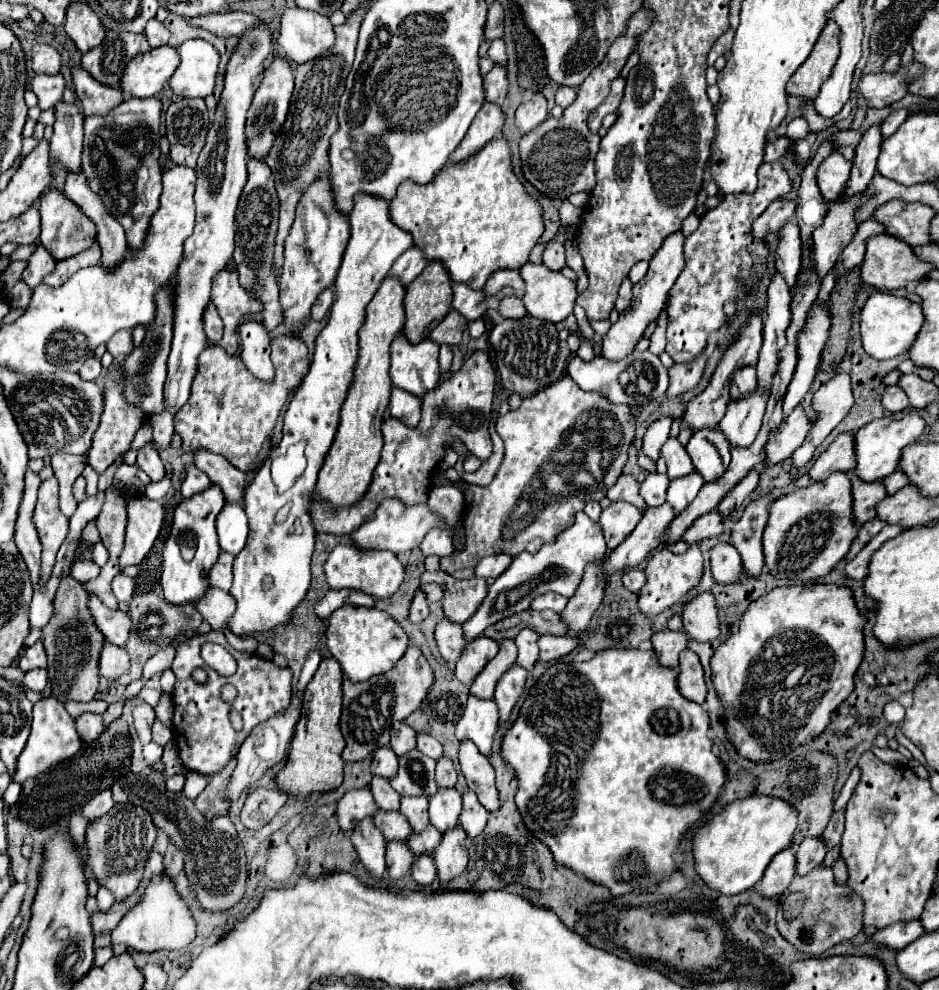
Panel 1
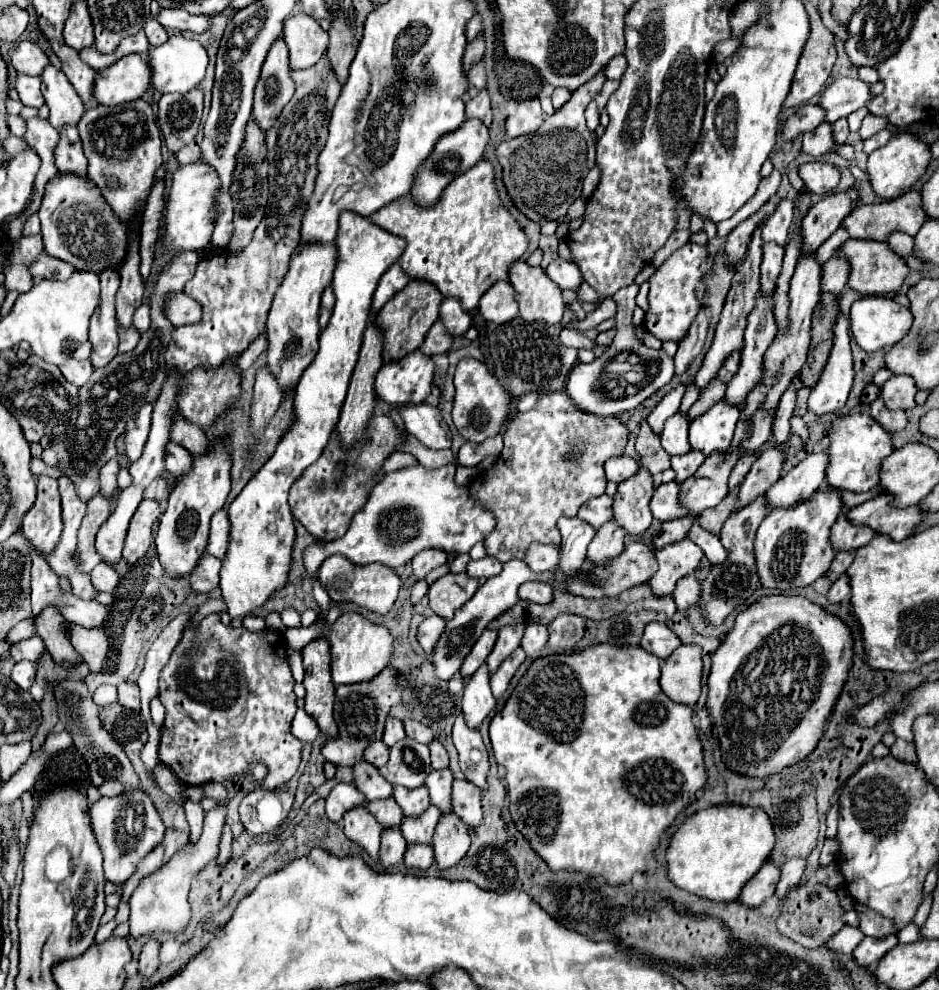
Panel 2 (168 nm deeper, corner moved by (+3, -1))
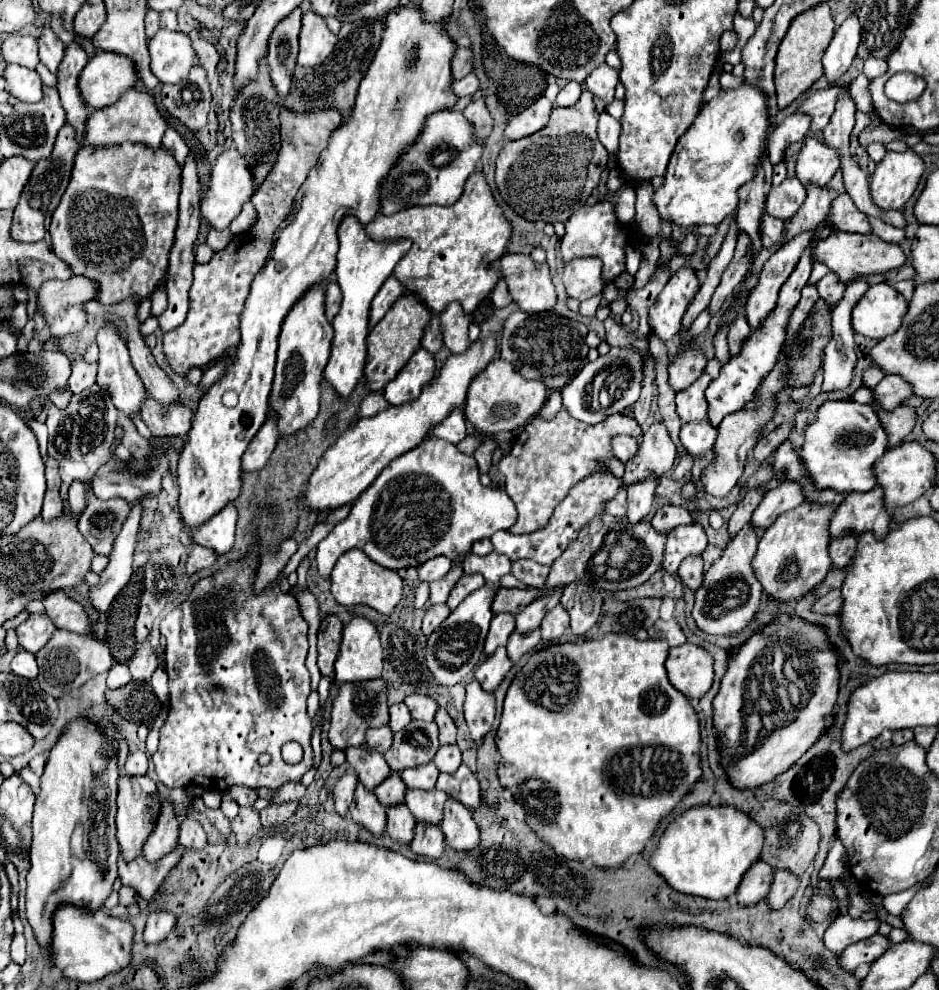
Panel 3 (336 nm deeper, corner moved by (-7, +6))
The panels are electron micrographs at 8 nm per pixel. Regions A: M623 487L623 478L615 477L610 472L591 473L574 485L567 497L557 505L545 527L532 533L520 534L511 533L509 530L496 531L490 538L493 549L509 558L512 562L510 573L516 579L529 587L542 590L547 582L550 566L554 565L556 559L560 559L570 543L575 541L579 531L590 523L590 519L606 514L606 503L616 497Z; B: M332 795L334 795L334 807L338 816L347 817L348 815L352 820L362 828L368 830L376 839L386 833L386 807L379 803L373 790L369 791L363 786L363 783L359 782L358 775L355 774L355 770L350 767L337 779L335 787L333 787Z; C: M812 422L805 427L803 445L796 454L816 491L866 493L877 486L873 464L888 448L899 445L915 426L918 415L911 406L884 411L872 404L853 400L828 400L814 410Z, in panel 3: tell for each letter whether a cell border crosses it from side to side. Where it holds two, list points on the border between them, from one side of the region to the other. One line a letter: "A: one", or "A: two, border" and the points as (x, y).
A: two, border (512, 562), (517, 559), (532, 559), (549, 566)
B: two, border (358, 781), (347, 809), (349, 814)
C: two, border (876, 408), (875, 412), (880, 426), (886, 434), (888, 447)

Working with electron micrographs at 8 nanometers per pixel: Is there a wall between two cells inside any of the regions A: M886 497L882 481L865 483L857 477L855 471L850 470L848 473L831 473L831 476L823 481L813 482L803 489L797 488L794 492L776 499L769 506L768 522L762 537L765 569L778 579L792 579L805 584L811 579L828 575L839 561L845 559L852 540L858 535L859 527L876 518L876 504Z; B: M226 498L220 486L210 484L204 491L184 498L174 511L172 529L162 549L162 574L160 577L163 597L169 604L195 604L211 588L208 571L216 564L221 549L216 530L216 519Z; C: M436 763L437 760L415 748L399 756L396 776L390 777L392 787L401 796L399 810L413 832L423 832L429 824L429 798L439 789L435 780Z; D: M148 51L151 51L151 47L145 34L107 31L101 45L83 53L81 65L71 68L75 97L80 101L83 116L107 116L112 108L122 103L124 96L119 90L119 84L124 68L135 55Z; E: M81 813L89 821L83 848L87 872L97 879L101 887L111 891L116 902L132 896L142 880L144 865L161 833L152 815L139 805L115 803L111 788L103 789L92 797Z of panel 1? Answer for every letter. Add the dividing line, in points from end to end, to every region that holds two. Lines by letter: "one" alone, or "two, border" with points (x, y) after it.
A: two, border (848, 473), (847, 476), (851, 485), (851, 518), (858, 528)
B: one
C: two, border (401, 796), (424, 795), (429, 797)
D: two, border (80, 65), (101, 83), (118, 88)
E: two, border (115, 803), (101, 816), (89, 822)

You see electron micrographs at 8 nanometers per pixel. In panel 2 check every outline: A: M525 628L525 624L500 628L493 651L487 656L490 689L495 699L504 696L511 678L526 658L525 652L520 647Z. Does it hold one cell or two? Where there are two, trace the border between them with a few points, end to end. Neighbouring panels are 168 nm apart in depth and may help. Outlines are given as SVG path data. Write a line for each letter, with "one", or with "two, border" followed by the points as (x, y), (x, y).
A: two, border (519, 647), (504, 660), (491, 675)

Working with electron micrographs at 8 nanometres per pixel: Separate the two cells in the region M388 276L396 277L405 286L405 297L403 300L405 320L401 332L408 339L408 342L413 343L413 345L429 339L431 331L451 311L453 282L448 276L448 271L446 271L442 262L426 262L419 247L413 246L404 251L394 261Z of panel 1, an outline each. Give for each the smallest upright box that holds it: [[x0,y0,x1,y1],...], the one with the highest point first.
[[388,246,428,286],[401,262,453,345]]

